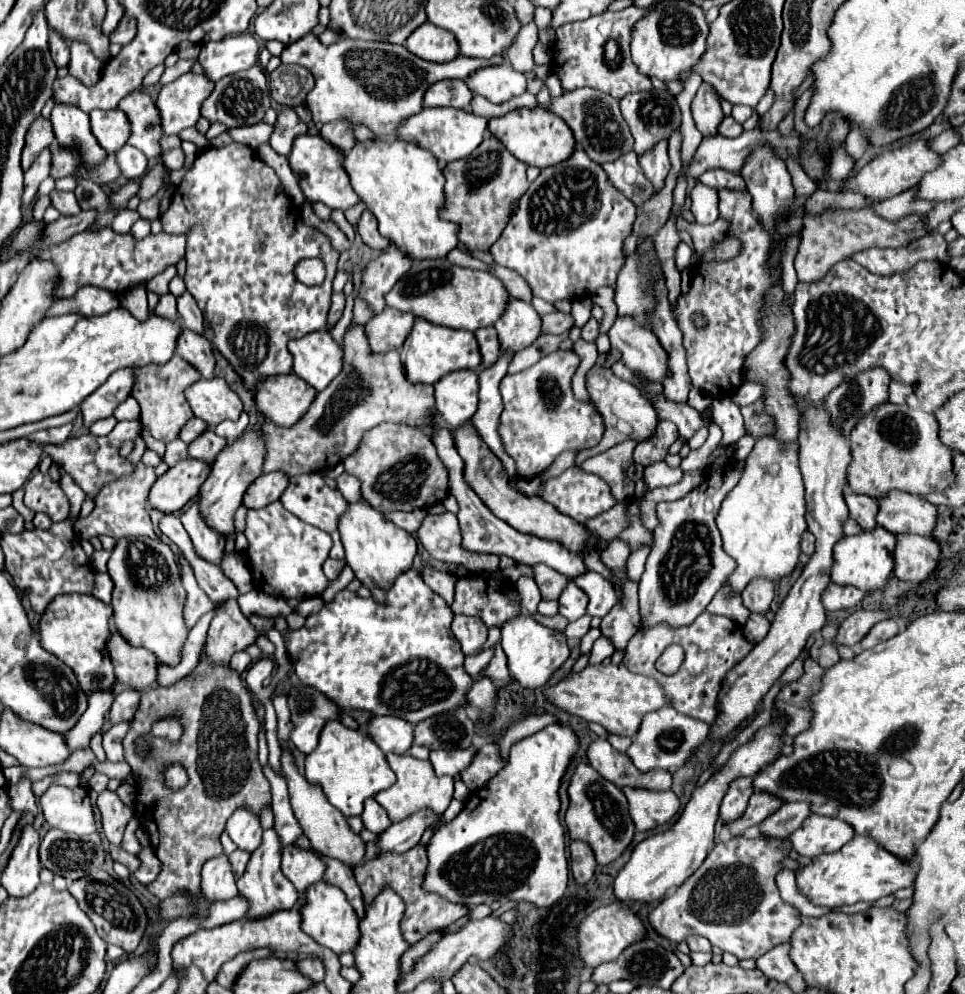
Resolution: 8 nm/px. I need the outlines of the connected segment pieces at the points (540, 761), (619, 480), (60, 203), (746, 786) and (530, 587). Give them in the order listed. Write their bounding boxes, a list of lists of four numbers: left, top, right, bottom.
[[422,724,576,908],[582,442,638,502],[50,190,80,216],[720,778,752,822],[516,576,542,614]]

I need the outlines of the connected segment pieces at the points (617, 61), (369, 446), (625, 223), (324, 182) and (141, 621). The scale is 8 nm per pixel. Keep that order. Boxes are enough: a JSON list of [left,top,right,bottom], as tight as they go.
[[552,6,652,100],[344,422,448,512],[490,150,636,304],[288,134,360,210],[108,538,190,666]]

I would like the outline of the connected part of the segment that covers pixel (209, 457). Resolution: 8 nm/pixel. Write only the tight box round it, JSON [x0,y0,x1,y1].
[188,430,228,464]

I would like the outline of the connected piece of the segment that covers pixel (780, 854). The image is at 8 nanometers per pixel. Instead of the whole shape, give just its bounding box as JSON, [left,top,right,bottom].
[648,838,800,958]

